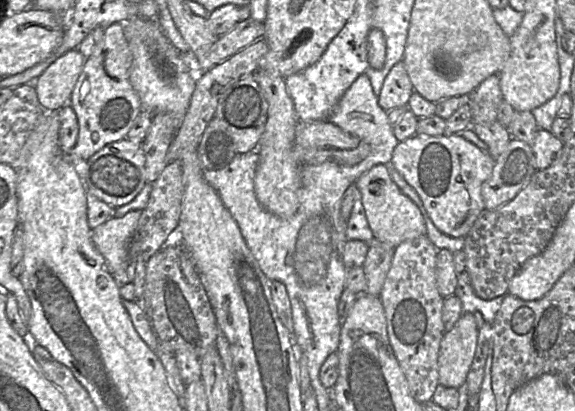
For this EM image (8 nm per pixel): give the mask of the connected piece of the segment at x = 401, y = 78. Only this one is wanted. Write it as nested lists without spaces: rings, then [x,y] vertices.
[[[403,60],[396,63],[387,74],[381,92],[377,96],[379,105],[387,112],[408,104],[414,92],[412,82]]]

